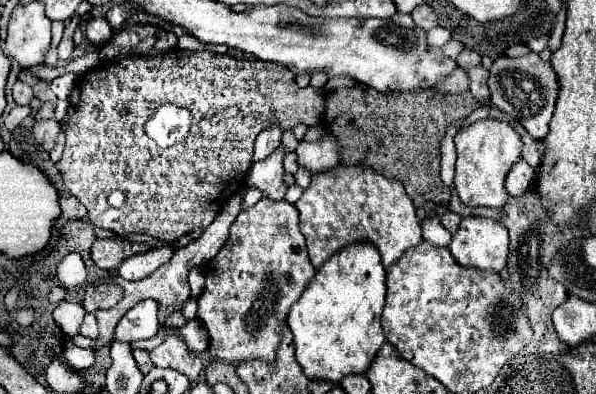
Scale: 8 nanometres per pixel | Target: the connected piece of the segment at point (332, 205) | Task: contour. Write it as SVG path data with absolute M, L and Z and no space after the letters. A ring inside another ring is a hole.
M335 167L333 171L325 171L321 175L311 177L311 185L303 191L301 199L295 203L301 213L301 233L307 239L309 259L315 269L319 269L331 255L335 255L341 247L351 243L367 241L377 247L381 253L381 263L389 269L407 249L417 247L421 239L421 223L417 219L413 201L403 189L403 183L397 179L387 179L381 173L373 173L367 167Z

